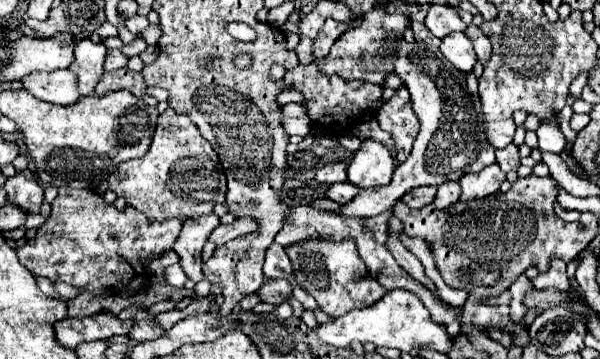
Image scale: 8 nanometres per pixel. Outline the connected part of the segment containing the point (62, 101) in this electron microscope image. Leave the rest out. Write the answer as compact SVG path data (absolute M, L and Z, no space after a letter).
M60 69L54 73L32 73L22 79L24 87L38 99L58 105L72 105L80 99L76 87L76 75L68 69Z

